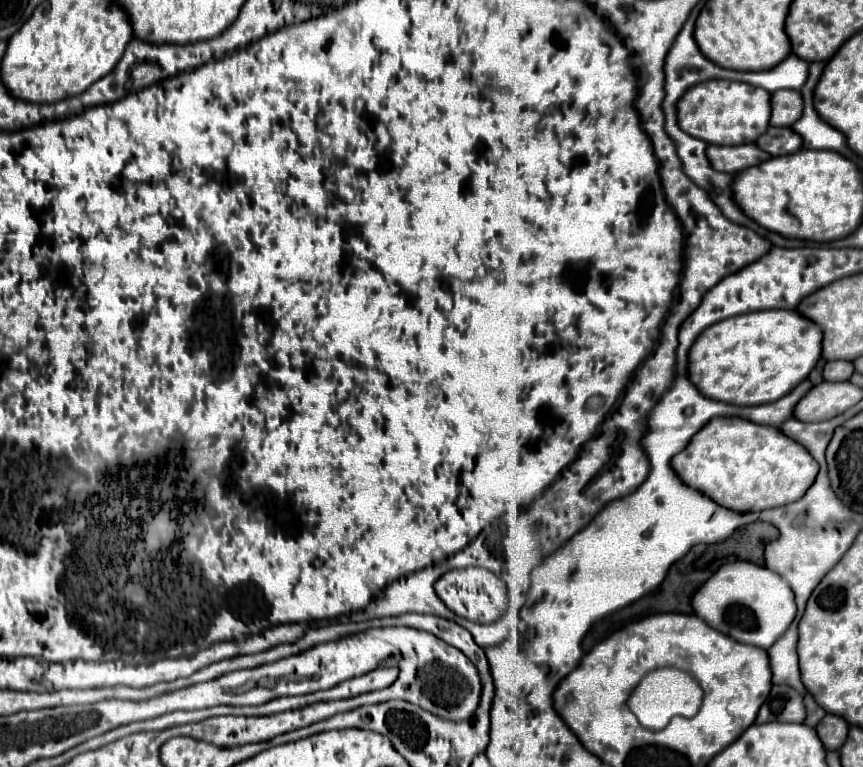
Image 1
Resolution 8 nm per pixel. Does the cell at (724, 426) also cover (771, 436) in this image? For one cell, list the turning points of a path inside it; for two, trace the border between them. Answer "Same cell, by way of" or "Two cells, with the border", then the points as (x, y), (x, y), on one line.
Same cell, by way of (748, 436)

